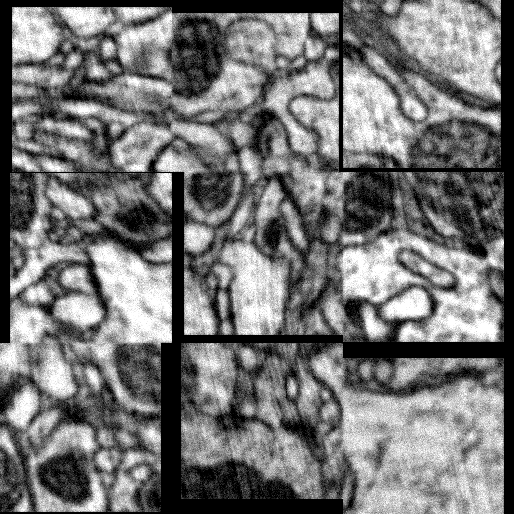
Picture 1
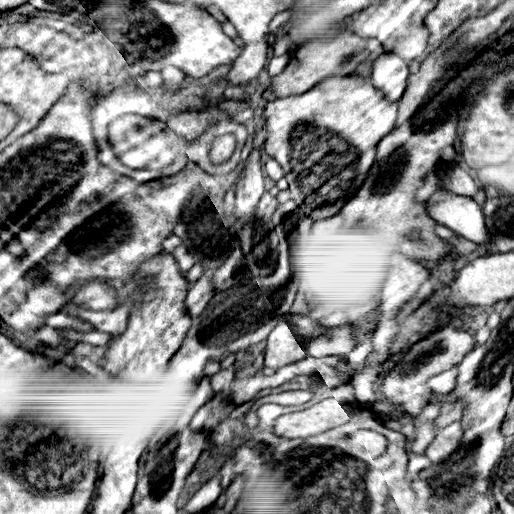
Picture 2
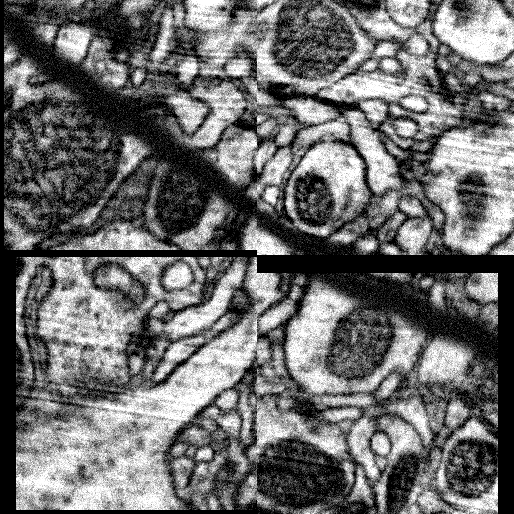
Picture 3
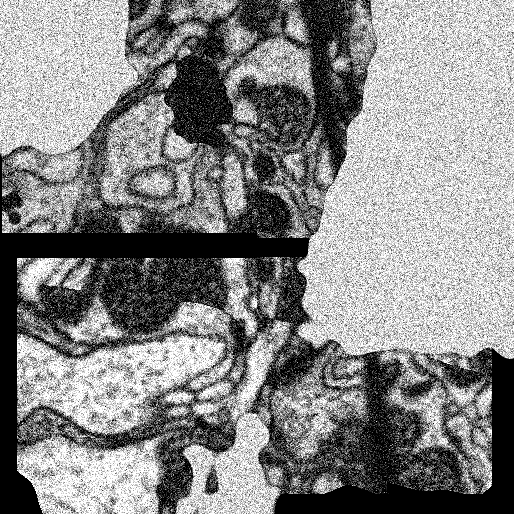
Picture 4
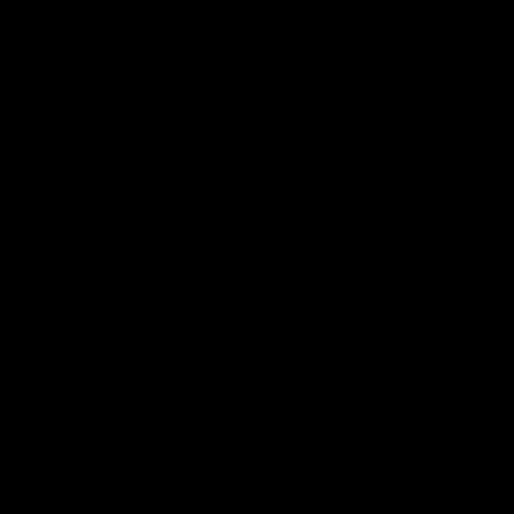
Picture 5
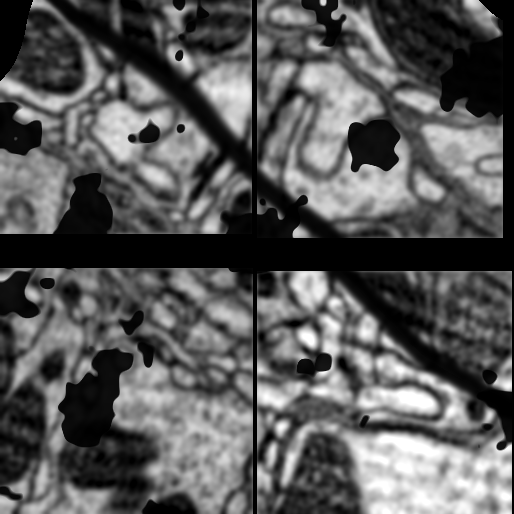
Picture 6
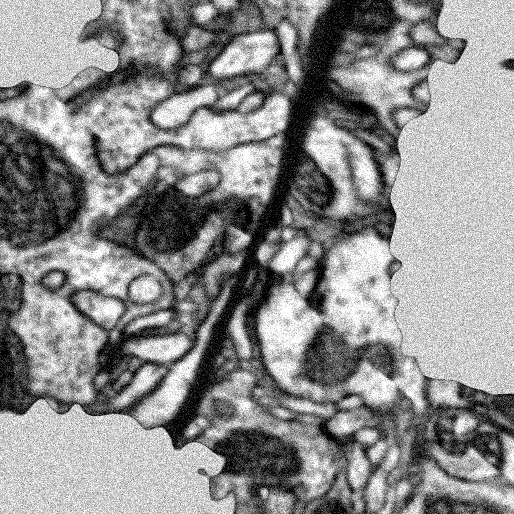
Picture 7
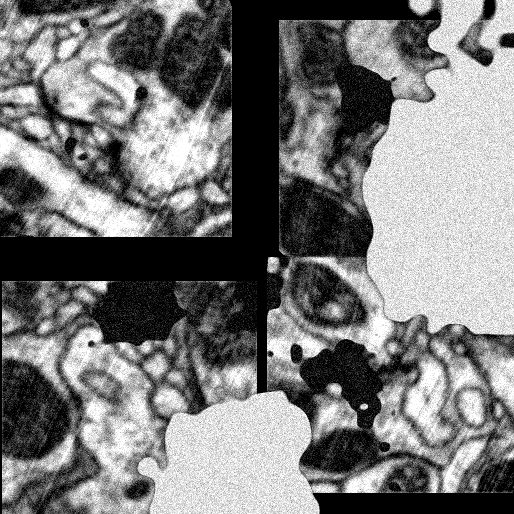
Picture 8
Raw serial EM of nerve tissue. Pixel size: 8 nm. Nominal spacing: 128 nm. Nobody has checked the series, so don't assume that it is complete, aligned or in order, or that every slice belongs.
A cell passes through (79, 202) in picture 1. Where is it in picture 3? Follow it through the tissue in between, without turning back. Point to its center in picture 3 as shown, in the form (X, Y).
(411, 236)

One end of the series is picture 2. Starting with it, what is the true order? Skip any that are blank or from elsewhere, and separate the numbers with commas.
2, 4, 8, 6, 1, 3, 7

